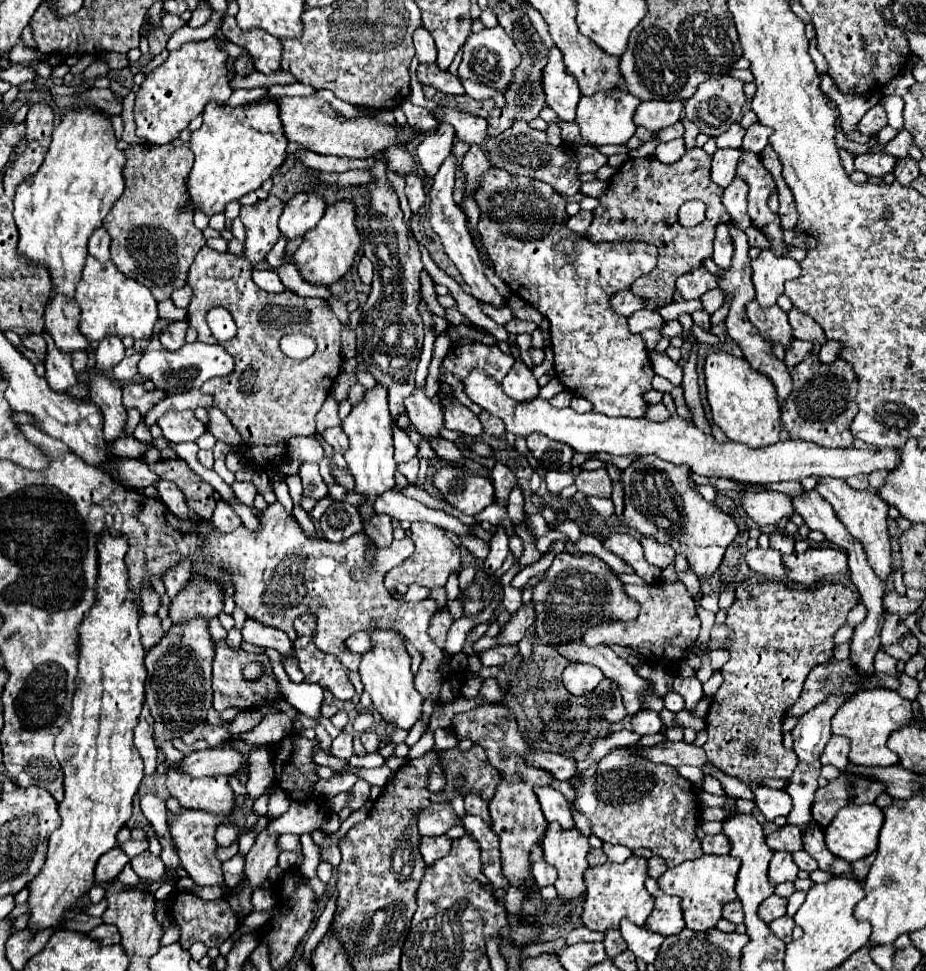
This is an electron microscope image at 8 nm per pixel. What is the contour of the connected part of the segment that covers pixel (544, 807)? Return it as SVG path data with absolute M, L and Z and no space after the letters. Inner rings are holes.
M535 787L533 791L535 791L535 795L539 799L539 805L541 805L541 811L543 811L543 815L549 823L557 821L565 829L575 825L569 803L559 791L555 791L551 787Z

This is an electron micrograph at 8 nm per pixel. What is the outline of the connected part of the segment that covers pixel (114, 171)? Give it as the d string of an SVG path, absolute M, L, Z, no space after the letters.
M69 109L53 131L53 141L49 145L45 161L17 187L13 215L19 229L19 255L37 261L49 269L55 293L73 297L85 265L87 239L97 227L101 227L105 215L111 211L113 203L121 197L125 189L123 165L125 155L117 149L111 119L93 109Z

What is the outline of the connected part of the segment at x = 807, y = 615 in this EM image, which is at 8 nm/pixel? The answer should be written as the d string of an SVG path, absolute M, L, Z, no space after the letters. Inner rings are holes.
M761 575L739 583L725 621L733 631L731 657L721 667L725 681L707 713L709 739L703 749L715 767L747 785L757 785L767 777L789 779L793 775L797 755L783 745L783 715L799 699L809 671L831 661L833 635L845 625L849 609L857 603L857 593L843 583L825 581L813 589L795 589Z

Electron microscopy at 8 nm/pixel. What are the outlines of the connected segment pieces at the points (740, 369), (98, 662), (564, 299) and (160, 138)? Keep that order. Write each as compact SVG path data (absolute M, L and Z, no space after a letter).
M715 351L709 353L709 359L705 361L705 381L711 419L725 431L729 439L745 443L749 447L767 447L769 443L779 441L781 411L777 391L763 373L755 371L745 359L737 359L731 353Z
M103 533L97 541L97 587L95 587L95 605L89 615L79 625L79 673L77 673L77 689L73 695L69 723L61 727L55 737L55 755L65 775L65 799L59 803L59 815L63 819L61 827L49 839L49 851L45 865L37 879L29 885L29 929L39 931L47 927L57 927L65 911L83 897L93 881L93 871L97 859L117 845L115 835L131 817L131 803L137 787L143 779L143 763L133 747L133 727L137 725L141 707L145 703L145 679L147 671L143 665L145 649L141 645L141 635L137 629L139 611L135 603L135 593L129 587L129 575L125 565L127 553L127 537L111 537Z
M491 167L481 175L481 185L475 199L481 209L477 229L483 237L483 247L493 259L497 277L503 279L515 295L537 307L551 323L551 347L555 351L557 379L575 395L589 399L593 403L593 411L597 413L609 417L643 417L647 409L643 393L651 389L651 379L655 373L641 335L631 333L627 317L613 311L611 297L617 291L629 289L637 277L655 267L657 247L627 239L617 243L593 243L585 235L567 229L567 201L553 187L539 179L509 175L497 167Z
M211 37L205 41L185 43L171 51L169 57L155 67L143 81L135 101L135 123L137 135L147 143L171 143L187 129L189 121L203 113L205 105L213 99L225 103L231 95L231 77L227 69L229 55L219 49L219 39Z

